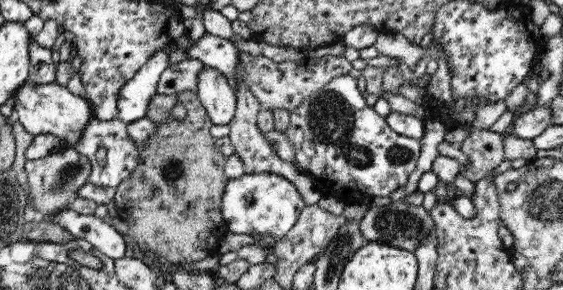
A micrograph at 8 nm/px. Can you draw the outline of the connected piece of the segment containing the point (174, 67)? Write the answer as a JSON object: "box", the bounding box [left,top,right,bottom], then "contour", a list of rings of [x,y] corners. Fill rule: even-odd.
{"box":[155,59,204,95],"contour":[[[186,59],[171,64],[159,75],[159,81],[155,85],[155,93],[161,95],[173,95],[181,93],[185,89],[197,92],[197,73],[203,69],[204,64],[199,59]]]}

